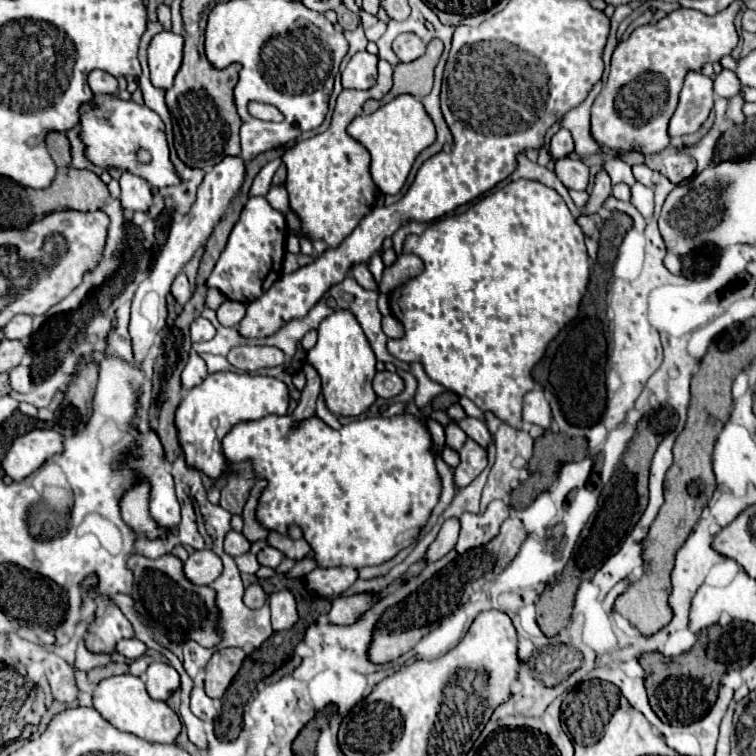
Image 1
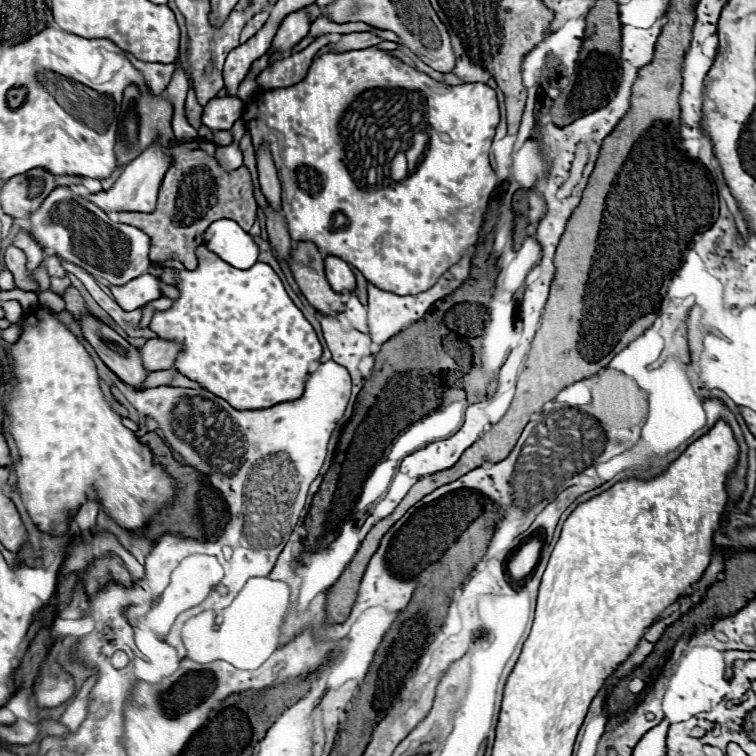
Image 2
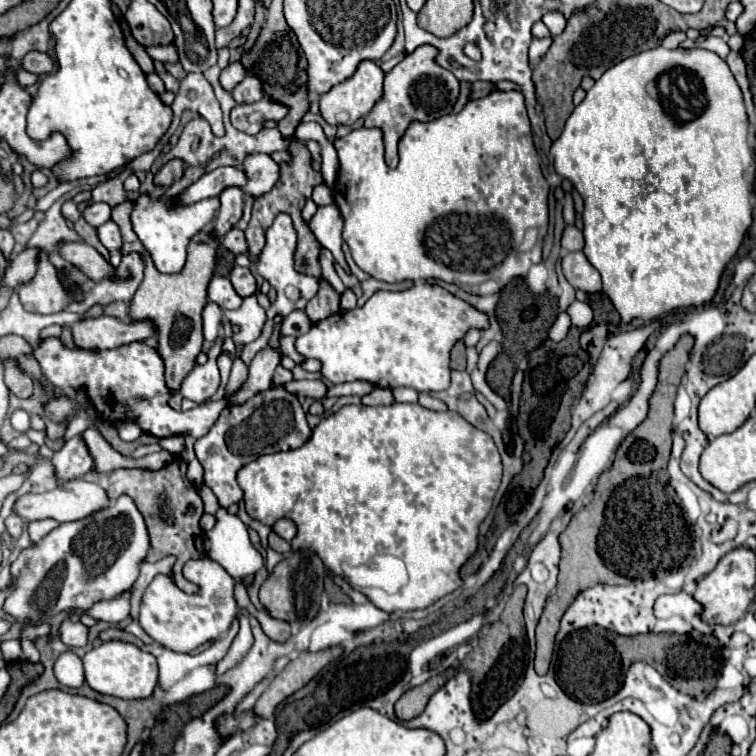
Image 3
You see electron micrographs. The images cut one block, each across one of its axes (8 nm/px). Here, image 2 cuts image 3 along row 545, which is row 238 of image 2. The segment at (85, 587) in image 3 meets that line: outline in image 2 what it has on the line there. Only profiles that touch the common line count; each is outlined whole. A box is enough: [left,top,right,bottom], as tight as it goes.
[22,188,152,286]

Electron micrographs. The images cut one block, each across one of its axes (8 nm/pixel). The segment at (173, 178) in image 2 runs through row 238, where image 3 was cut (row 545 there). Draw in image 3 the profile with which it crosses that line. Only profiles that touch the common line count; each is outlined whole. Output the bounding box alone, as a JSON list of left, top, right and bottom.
[108,460,204,592]

